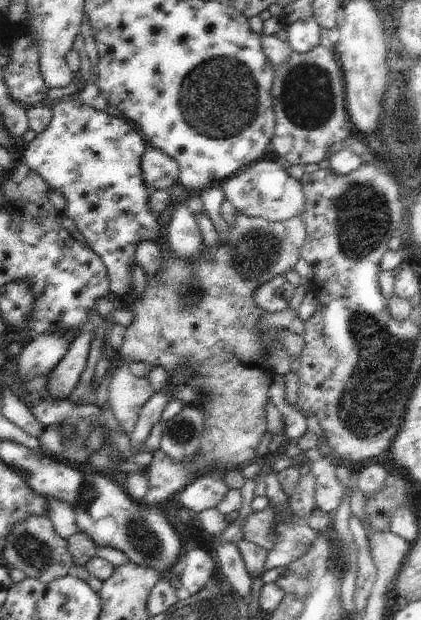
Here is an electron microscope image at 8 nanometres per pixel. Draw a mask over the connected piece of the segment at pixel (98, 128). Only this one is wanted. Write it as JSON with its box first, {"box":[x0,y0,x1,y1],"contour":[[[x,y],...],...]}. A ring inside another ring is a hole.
{"box":[22,98,162,304],"contour":[[[70,98],[68,102],[62,100],[56,106],[50,108],[50,122],[48,126],[36,134],[32,142],[28,142],[24,150],[22,164],[32,170],[40,180],[48,186],[50,192],[60,194],[66,200],[66,212],[62,216],[72,220],[72,226],[84,236],[86,244],[90,246],[90,252],[96,254],[108,276],[108,290],[114,296],[114,300],[120,304],[120,298],[128,292],[130,282],[130,262],[134,260],[136,244],[138,240],[152,240],[162,242],[162,226],[156,216],[148,210],[148,196],[152,190],[144,186],[140,176],[140,156],[148,150],[148,144],[144,136],[124,118],[108,116],[106,112],[98,112],[90,108],[88,104],[82,104],[76,98]]]}

